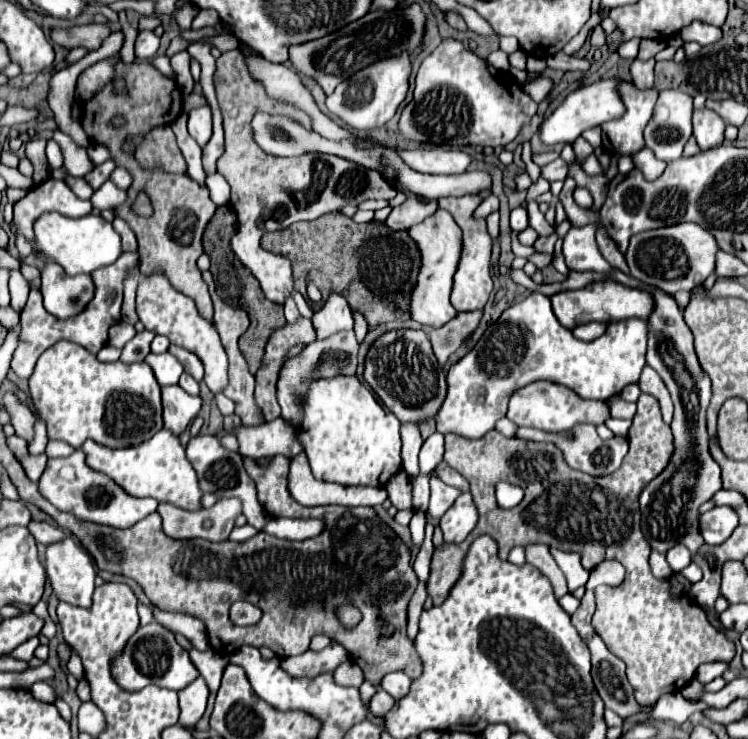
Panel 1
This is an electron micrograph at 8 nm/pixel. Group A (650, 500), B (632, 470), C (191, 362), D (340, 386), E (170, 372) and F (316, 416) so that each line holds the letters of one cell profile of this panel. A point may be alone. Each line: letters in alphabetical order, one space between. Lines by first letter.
A
B
C
D F
E

